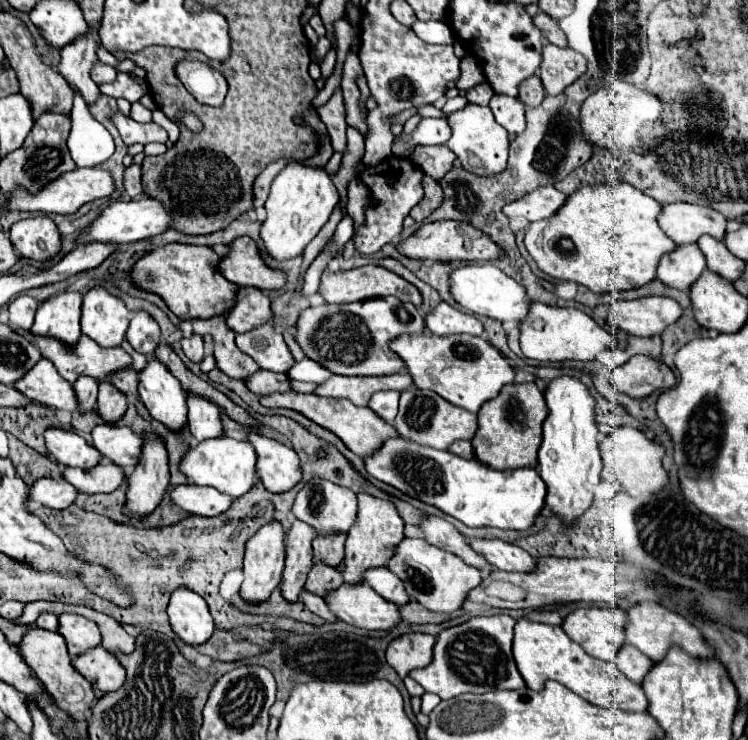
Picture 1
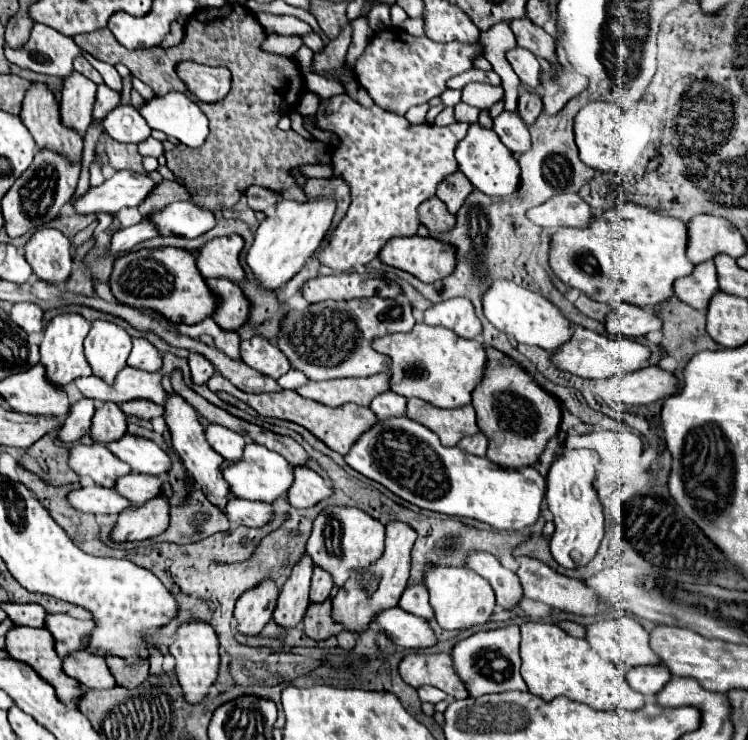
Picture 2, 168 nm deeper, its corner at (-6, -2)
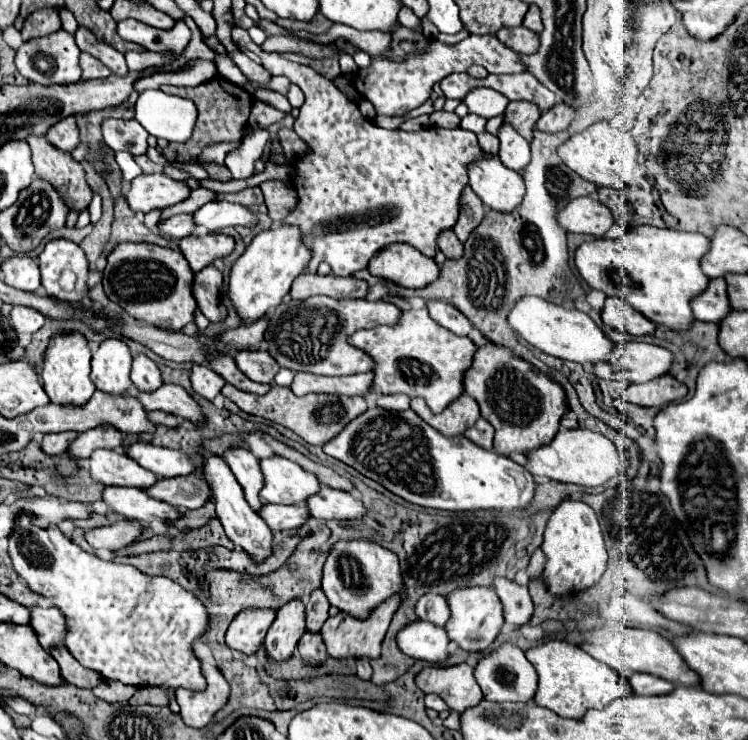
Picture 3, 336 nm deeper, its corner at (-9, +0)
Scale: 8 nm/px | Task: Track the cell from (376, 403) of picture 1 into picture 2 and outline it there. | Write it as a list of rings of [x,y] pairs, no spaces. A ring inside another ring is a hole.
[[[392,391],[380,393],[372,403],[370,409],[376,413],[378,419],[388,419],[388,417],[398,417],[406,413],[406,397],[396,395]]]

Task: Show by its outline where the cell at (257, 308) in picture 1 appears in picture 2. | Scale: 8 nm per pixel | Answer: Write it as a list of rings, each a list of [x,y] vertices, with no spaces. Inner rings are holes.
[[[208,279],[206,283],[220,297],[212,319],[226,331],[236,331],[238,327],[242,327],[248,321],[250,305],[240,287],[228,279]]]

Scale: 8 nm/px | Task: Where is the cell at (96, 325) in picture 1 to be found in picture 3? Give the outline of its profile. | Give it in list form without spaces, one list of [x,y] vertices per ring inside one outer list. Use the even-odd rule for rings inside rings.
[[[105,339],[91,359],[91,379],[99,391],[123,395],[131,387],[131,351],[123,339]]]

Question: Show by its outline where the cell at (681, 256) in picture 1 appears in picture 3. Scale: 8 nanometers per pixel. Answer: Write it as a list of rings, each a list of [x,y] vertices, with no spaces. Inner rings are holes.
[[[723,277],[711,279],[707,289],[691,299],[691,309],[699,321],[719,323],[731,309],[729,299],[727,299],[725,279]]]

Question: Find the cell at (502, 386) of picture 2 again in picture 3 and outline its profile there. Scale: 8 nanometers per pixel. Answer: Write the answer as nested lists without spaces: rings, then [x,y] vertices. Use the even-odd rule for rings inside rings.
[[[487,343],[479,347],[473,365],[463,381],[465,393],[475,397],[481,407],[481,417],[487,419],[495,429],[493,449],[499,455],[509,455],[513,451],[527,453],[553,441],[559,429],[559,421],[567,409],[565,393],[561,385],[551,381],[531,363],[515,357],[511,349]]]

